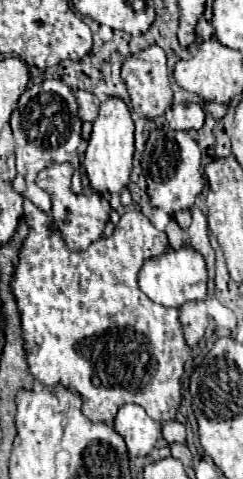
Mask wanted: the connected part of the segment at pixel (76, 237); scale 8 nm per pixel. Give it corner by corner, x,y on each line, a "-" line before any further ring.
55,164
55,166
49,166
47,170
43,170
39,176
37,176
37,182
39,186
49,192
51,196
51,202
53,202
53,216
55,216
55,222
59,224
59,230
63,234
63,238
69,242
69,248
71,250
85,250
91,242
95,242
97,238
101,238
103,234
103,228
109,220
109,212
111,212
111,206
107,200
101,200
99,194
91,194
89,198
87,196
77,196
71,192
71,174
69,170
65,172
63,168
71,168
71,166
65,166
65,164

